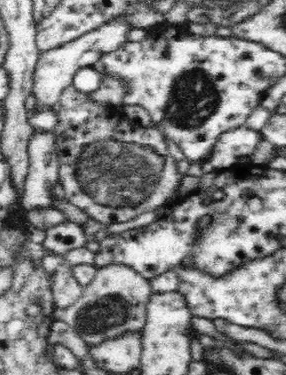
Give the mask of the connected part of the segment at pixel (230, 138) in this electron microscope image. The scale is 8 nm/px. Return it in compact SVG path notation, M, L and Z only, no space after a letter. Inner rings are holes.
M245 123L240 124L238 128L221 134L209 156L210 164L216 171L235 166L239 157L252 156L262 139L264 138L260 131L248 128Z

